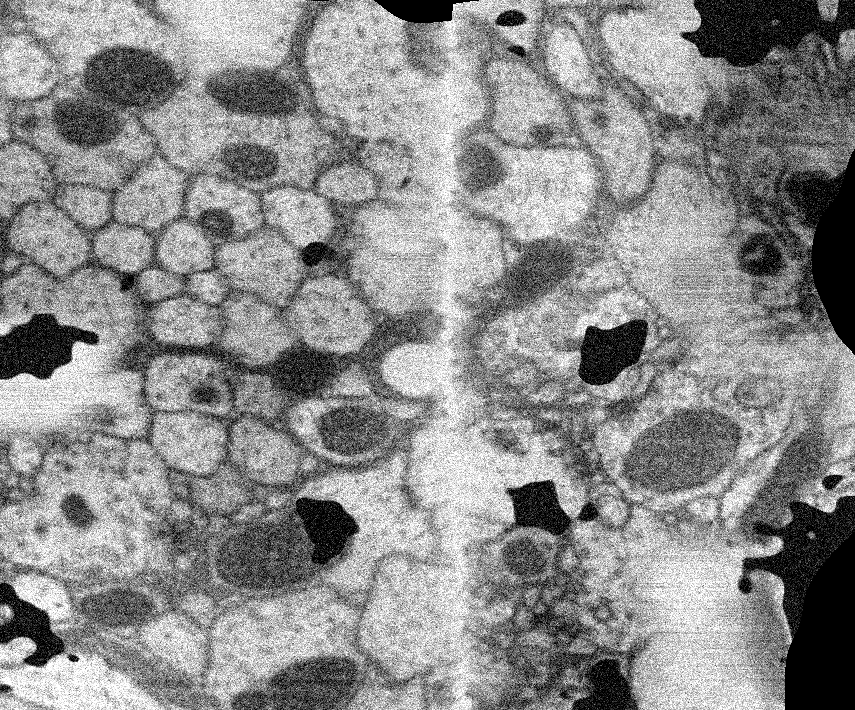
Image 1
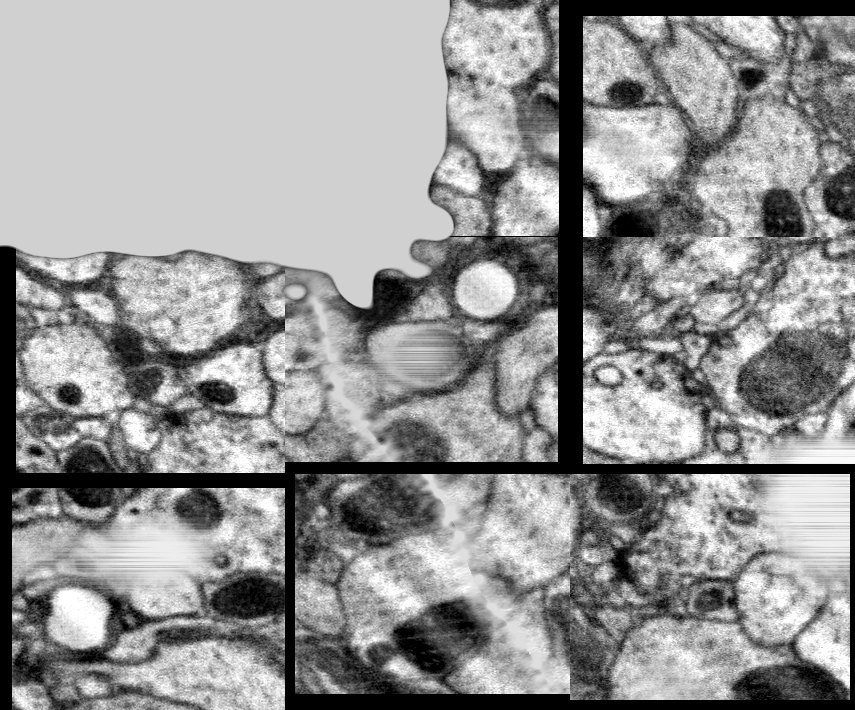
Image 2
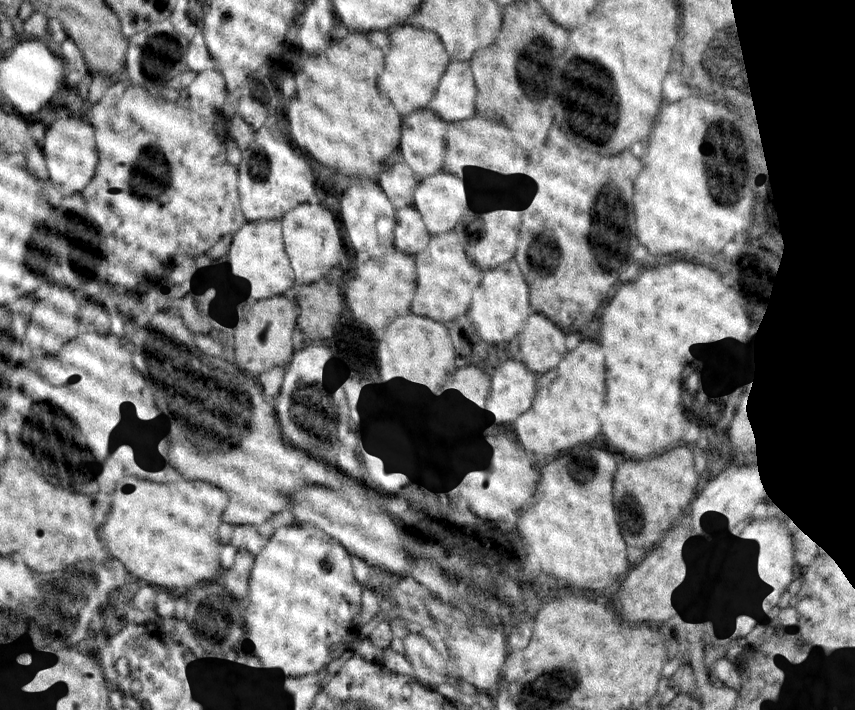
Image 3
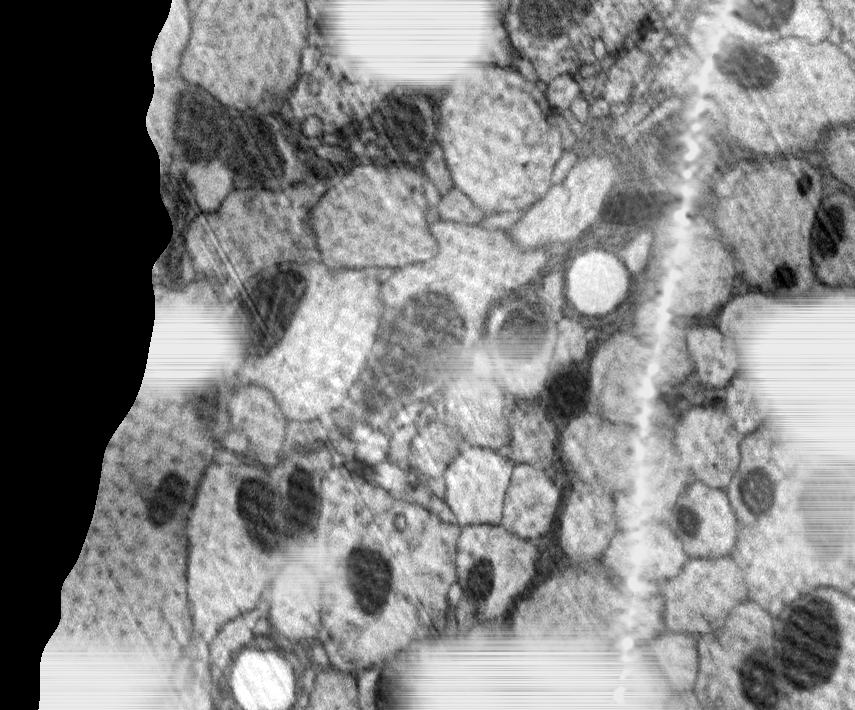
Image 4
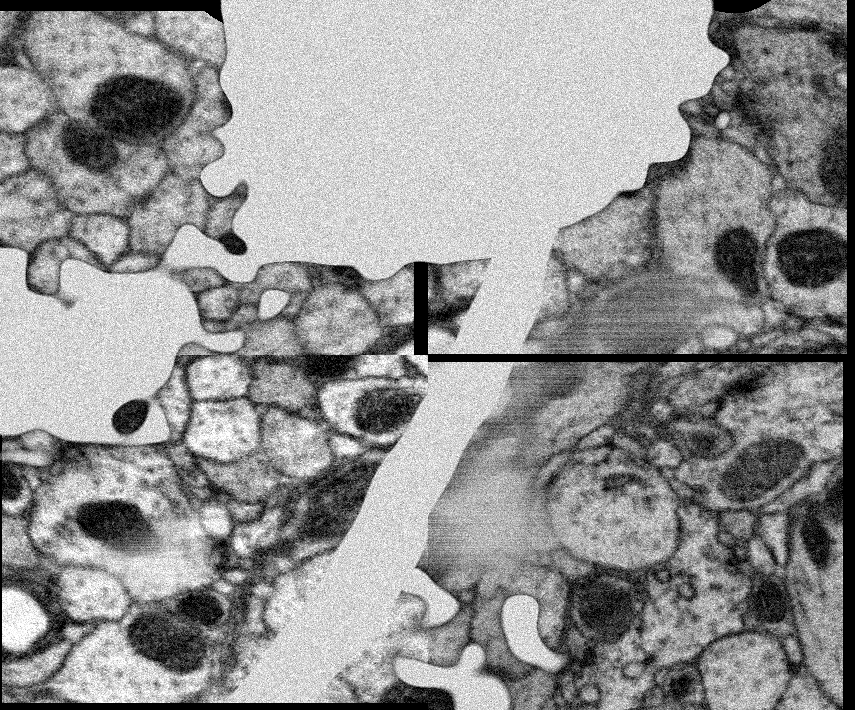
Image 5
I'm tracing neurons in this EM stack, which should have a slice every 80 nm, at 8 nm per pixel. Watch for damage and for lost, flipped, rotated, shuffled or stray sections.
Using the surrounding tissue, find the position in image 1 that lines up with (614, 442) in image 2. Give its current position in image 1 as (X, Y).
(505, 509)

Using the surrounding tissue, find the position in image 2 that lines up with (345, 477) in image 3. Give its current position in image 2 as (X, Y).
(505, 339)

